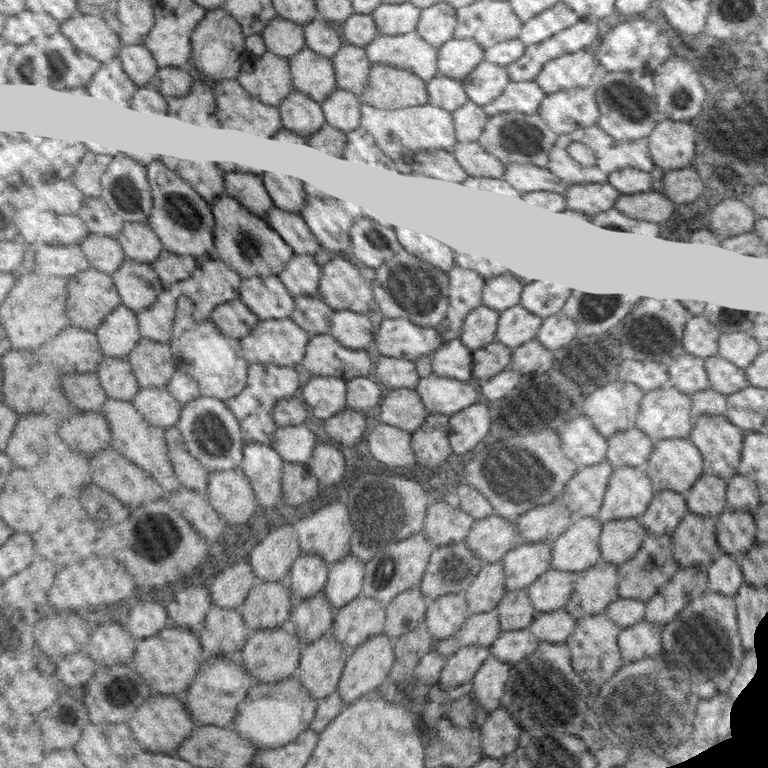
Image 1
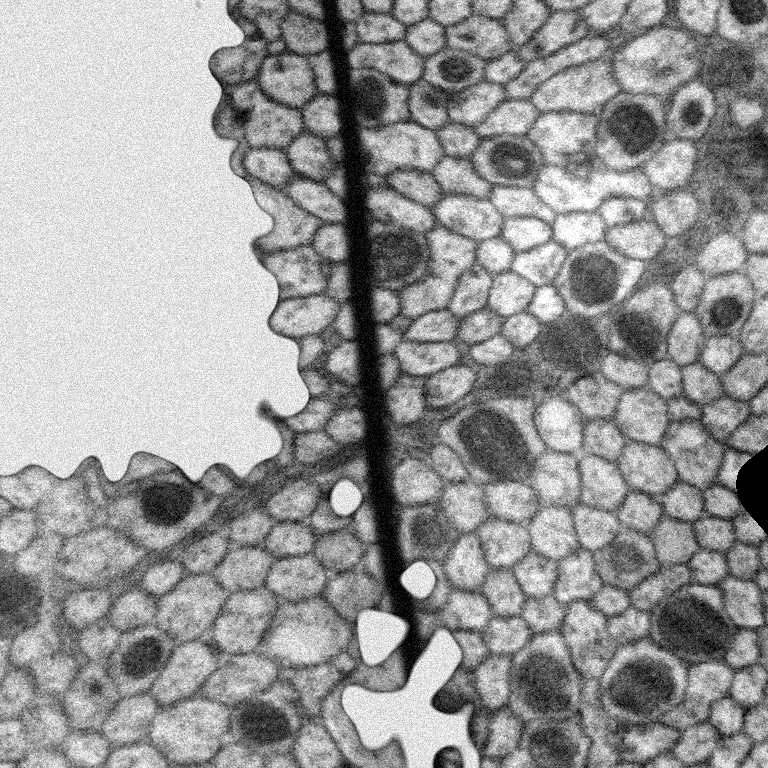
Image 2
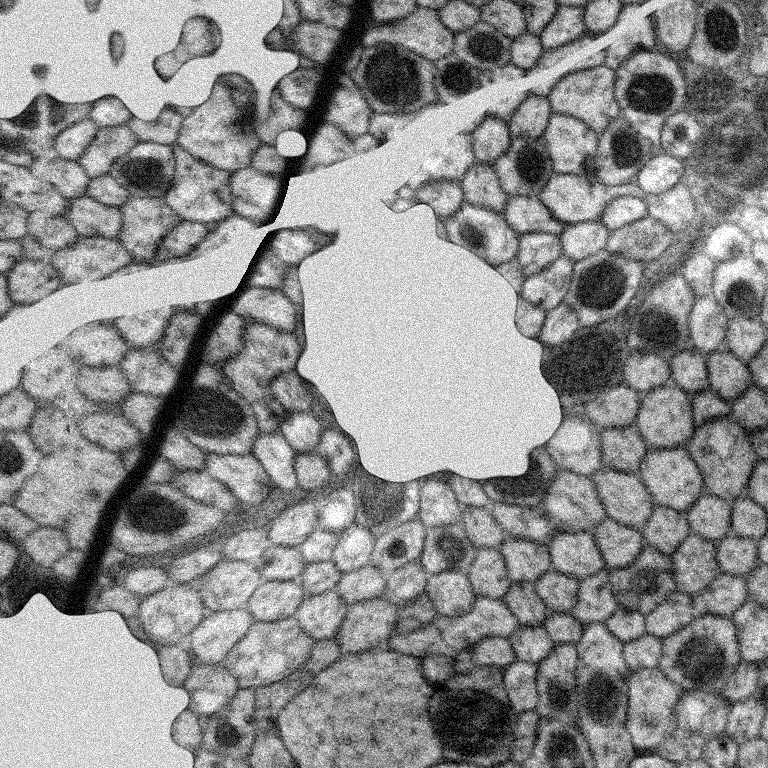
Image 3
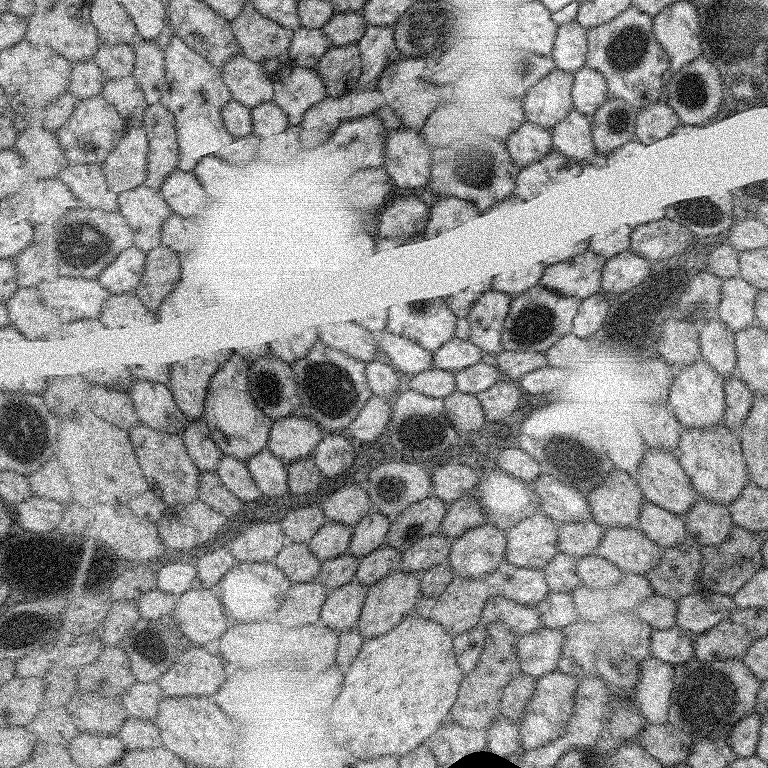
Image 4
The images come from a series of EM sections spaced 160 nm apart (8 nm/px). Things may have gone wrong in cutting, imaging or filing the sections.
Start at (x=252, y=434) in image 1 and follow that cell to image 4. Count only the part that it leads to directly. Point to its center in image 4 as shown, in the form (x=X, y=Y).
(x=292, y=343)

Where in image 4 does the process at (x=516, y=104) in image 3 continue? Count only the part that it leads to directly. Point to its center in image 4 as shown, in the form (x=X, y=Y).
(x=541, y=36)

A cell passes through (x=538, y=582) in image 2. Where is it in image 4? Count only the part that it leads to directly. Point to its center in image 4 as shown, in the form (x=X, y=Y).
(x=599, y=573)

